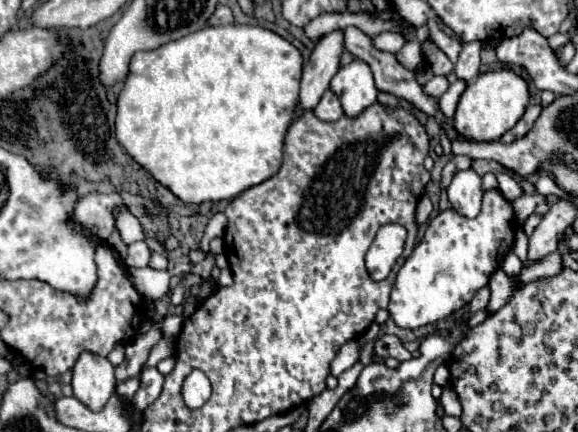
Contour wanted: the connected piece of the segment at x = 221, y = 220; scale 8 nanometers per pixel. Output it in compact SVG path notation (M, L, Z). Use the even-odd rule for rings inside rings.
M223 212L215 214L215 216L209 220L209 224L207 224L207 230L205 230L205 234L203 234L201 242L199 242L199 250L201 250L201 252L209 252L209 242L211 242L215 236L223 236L225 226L227 226L225 214L223 214Z

